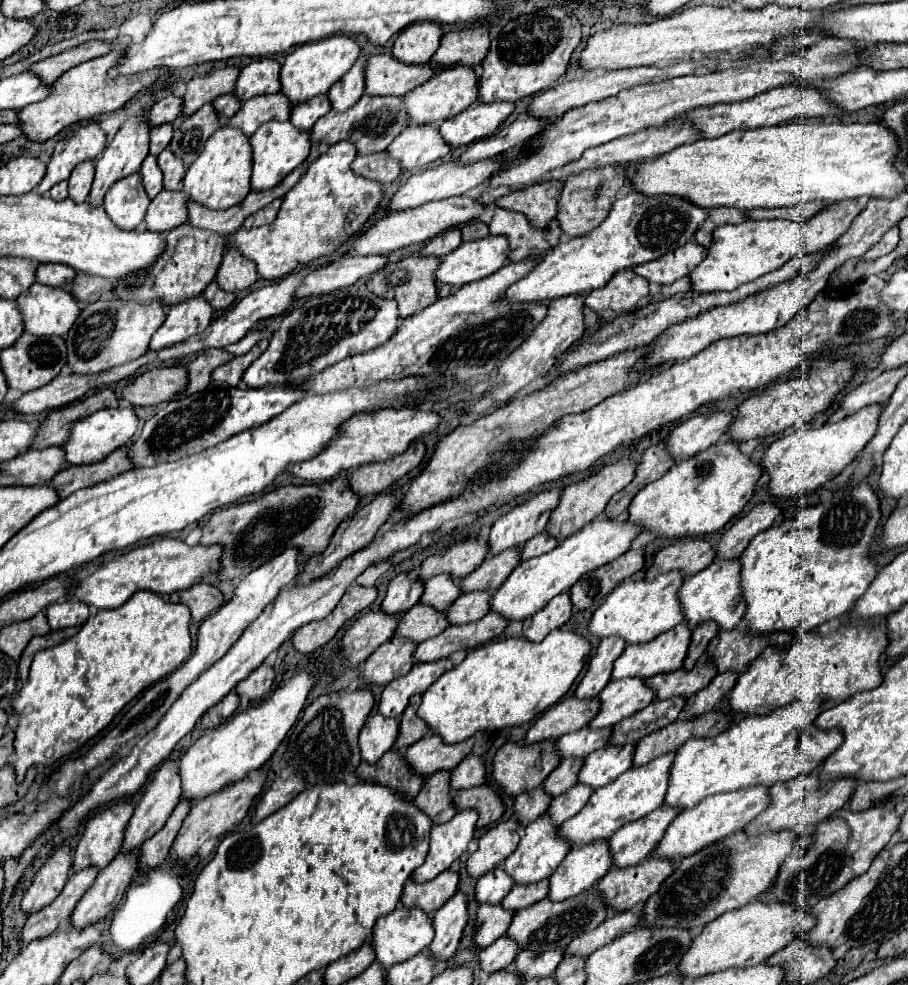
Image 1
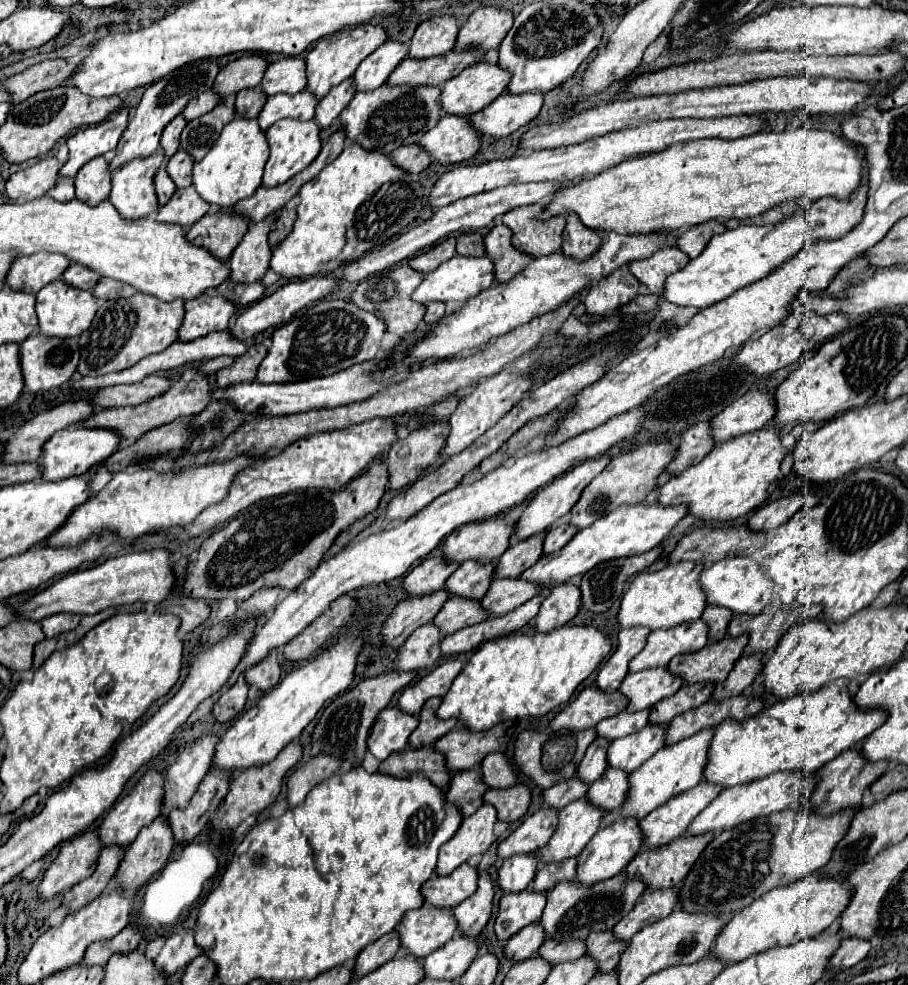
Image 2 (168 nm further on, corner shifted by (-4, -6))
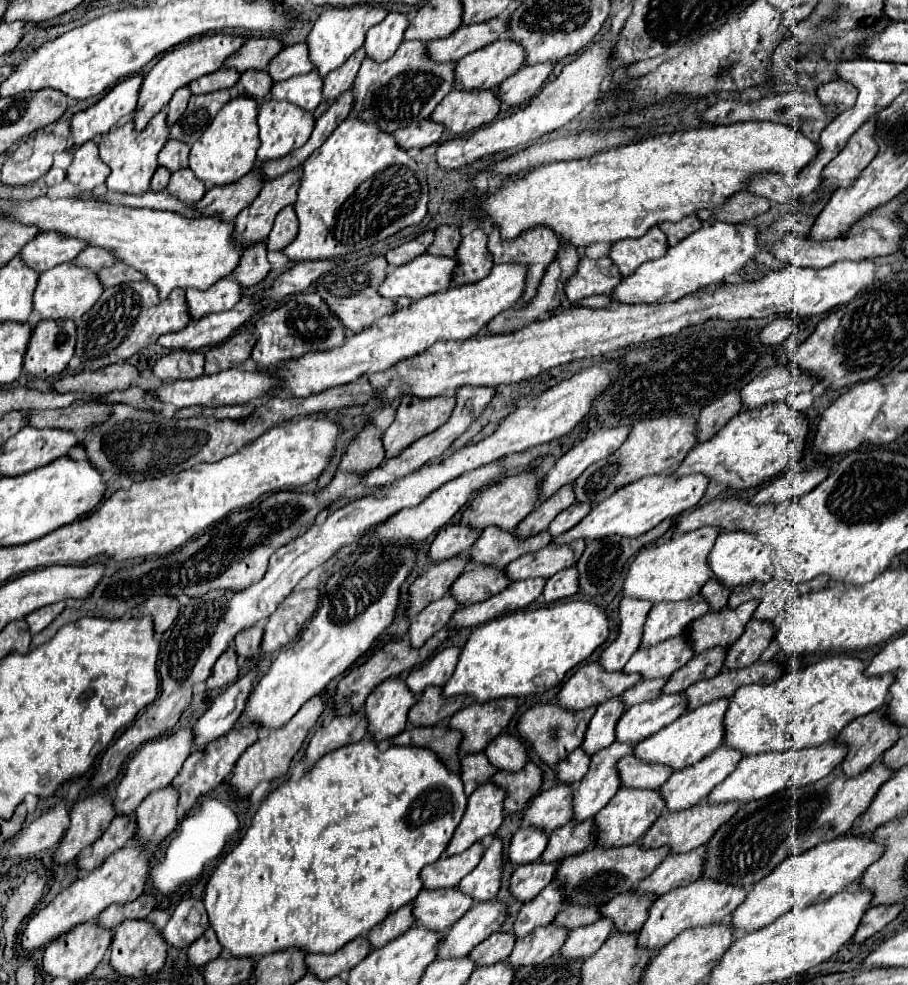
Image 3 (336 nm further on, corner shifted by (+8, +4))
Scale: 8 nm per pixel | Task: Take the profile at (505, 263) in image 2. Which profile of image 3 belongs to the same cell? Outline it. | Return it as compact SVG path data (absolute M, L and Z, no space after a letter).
M474 229L456 249L456 277L454 285L468 285L484 279L492 269L492 257L486 251L486 233L484 229Z

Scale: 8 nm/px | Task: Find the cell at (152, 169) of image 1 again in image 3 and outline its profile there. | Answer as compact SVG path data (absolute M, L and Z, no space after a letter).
M158 167L156 173L154 173L154 177L152 177L150 189L152 189L152 191L162 191L162 189L166 189L168 181L170 181L170 171L164 169L164 167Z

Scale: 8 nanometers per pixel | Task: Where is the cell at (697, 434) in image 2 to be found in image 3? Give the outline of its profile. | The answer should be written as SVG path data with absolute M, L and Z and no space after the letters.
M732 391L718 401L712 401L708 407L702 409L698 417L698 441L708 441L718 433L726 421L730 421L734 415L738 415L740 409L740 393Z

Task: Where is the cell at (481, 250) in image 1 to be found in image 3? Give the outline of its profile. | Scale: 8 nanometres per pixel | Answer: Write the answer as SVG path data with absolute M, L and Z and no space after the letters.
M424 253L408 265L390 269L386 279L380 283L378 293L392 301L398 297L416 301L420 297L428 297L428 293L444 293L444 289L452 289L454 269L454 259Z

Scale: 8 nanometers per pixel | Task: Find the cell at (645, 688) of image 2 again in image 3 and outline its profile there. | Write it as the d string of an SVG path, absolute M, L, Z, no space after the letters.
M684 635L670 637L660 645L638 649L624 667L624 673L640 673L644 679L670 677L692 657L692 645L688 645L688 639Z

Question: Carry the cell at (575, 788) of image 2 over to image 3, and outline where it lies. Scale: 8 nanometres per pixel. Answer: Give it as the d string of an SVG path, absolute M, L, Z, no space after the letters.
M582 747L574 749L564 761L558 763L558 781L570 785L582 781L584 773L588 773L588 765L590 765L590 755Z

